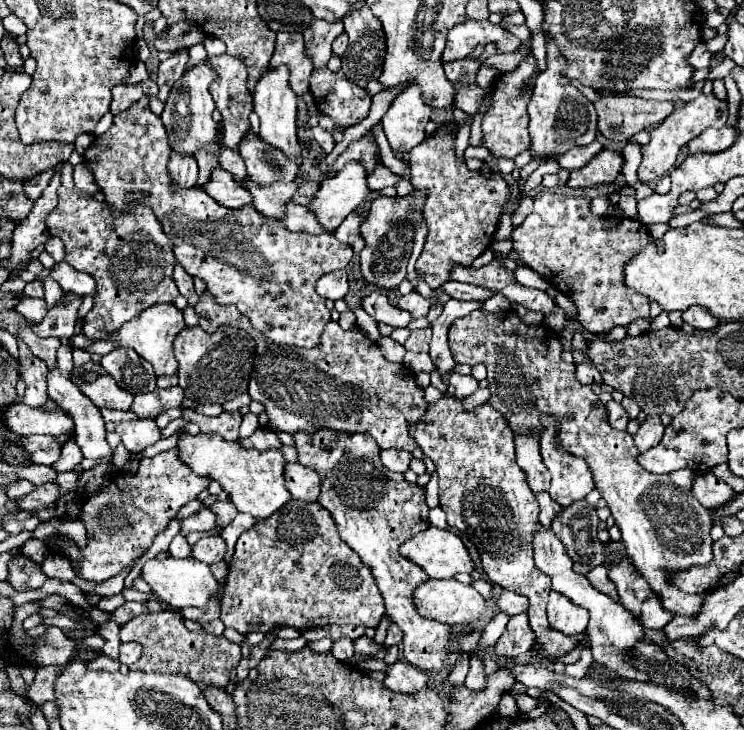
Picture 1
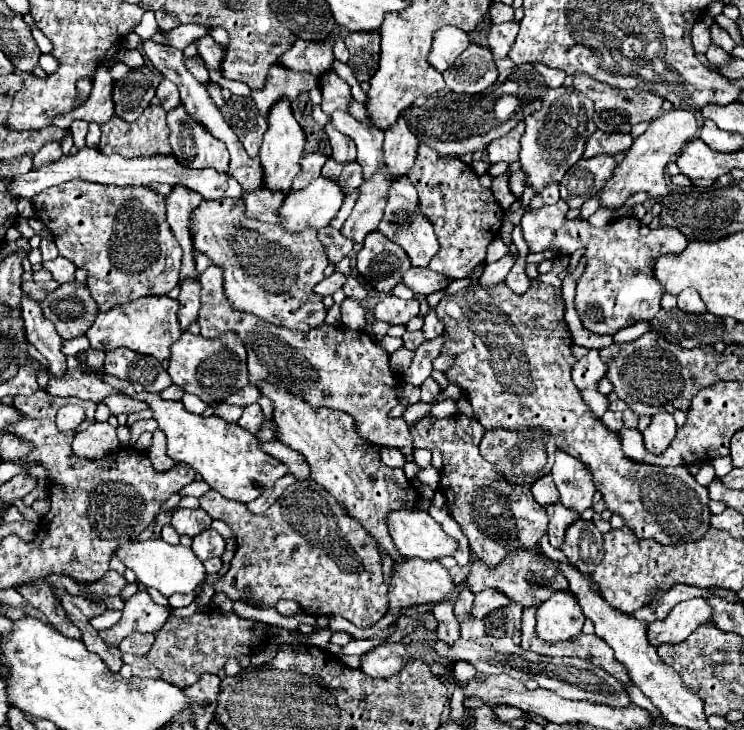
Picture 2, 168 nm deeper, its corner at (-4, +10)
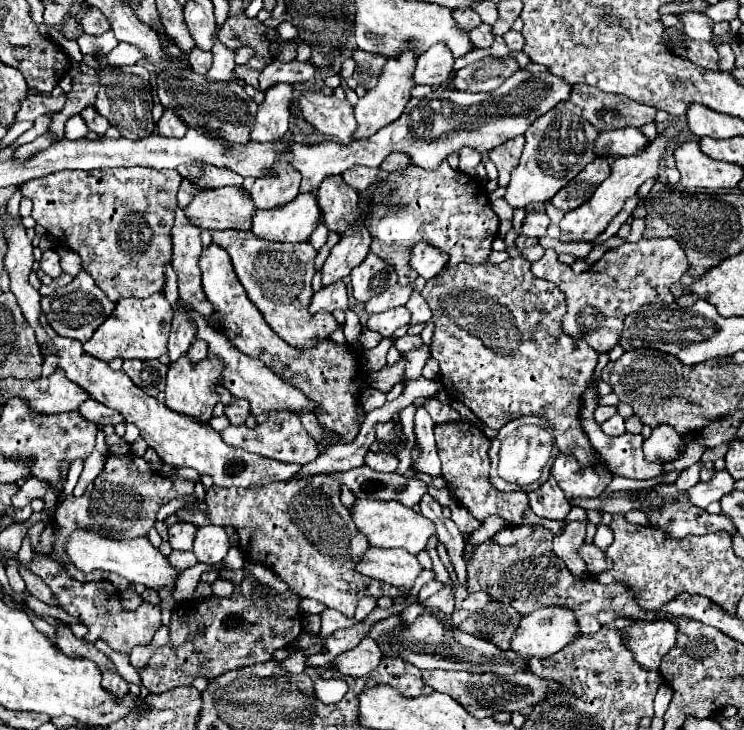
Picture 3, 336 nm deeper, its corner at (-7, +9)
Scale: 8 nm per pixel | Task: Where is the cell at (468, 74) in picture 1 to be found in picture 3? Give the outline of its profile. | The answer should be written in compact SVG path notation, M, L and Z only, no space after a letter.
M485 57L477 63L471 63L459 69L455 77L455 85L459 91L471 91L471 93L495 91L517 69L519 69L519 63L513 57L505 57L505 59Z

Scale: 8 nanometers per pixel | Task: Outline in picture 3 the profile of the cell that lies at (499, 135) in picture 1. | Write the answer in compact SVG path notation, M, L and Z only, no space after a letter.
M519 135L519 137L513 137L511 141L505 141L503 145L491 149L489 159L497 165L497 171L499 171L497 183L499 183L501 187L505 187L505 185L509 183L509 175L511 175L511 171L515 169L515 165L519 163L523 145L525 145L525 137Z

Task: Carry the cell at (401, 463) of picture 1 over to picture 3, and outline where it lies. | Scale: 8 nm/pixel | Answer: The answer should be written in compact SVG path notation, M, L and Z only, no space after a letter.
M369 451L365 457L365 465L371 467L373 471L381 471L381 473L393 473L399 465L395 455L389 453L381 453L381 451Z

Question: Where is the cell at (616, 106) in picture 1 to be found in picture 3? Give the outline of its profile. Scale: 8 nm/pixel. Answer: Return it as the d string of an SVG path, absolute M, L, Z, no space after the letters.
M573 85L569 101L583 109L583 117L597 129L623 129L623 127L643 127L655 119L655 109L641 105L627 97L603 93L591 85Z

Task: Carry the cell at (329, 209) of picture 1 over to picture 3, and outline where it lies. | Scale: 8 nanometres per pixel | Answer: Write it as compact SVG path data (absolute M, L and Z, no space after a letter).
M299 193L291 203L283 205L283 209L255 211L249 231L267 241L297 243L307 241L317 223L321 223L321 213L315 203L315 195Z

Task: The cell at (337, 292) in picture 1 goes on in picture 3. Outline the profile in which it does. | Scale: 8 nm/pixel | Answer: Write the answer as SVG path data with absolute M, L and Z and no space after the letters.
M337 281L335 285L329 285L329 287L323 287L319 293L313 295L311 299L311 305L309 305L309 313L315 315L315 313L321 313L321 311L347 311L349 307L349 301L347 301L347 287L343 281Z

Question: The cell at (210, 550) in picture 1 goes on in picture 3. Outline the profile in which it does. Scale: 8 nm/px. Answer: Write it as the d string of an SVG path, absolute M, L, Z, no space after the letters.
M207 525L207 527L197 529L195 543L193 543L193 553L195 553L199 563L215 565L215 563L223 561L229 547L231 547L229 545L229 535L225 533L225 527Z

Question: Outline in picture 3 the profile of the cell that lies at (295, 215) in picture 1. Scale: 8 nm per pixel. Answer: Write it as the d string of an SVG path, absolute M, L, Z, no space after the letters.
M221 187L197 193L185 207L187 219L195 221L199 229L237 229L247 231L255 205L243 189Z

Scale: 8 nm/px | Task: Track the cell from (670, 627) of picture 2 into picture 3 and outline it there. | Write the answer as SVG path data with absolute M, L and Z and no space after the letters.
M635 621L619 631L627 637L627 649L641 669L657 671L663 655L675 647L677 627L669 621Z

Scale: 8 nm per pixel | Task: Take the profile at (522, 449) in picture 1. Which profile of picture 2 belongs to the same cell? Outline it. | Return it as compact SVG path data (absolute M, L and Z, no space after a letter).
M546 474L542 478L538 478L534 484L532 484L532 494L534 494L534 500L542 506L548 506L548 504L554 504L558 502L558 490L554 486L554 480L552 480L552 474Z

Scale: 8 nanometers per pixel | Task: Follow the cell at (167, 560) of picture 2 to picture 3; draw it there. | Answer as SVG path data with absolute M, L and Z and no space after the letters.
M77 529L71 533L71 537L65 543L65 555L69 557L69 563L75 565L83 573L101 569L101 571L117 573L131 583L143 583L149 589L159 589L163 585L171 585L177 579L177 571L169 565L167 557L163 557L159 553L159 549L155 549L149 543L147 537L115 541L115 539L95 533L91 529Z

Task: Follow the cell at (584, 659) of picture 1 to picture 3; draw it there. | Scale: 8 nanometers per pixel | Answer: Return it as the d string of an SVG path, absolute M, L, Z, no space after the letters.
M579 617L577 619L577 625L579 625L579 631L583 635L595 633L595 631L601 629L601 625L599 625L599 621L595 617Z

